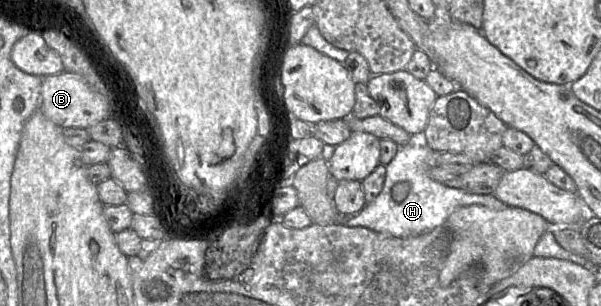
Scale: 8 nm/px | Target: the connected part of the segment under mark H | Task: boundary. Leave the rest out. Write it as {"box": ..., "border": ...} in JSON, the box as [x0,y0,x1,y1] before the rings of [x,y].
{"box":[339,132,507,237],"border":[[[424,132],[411,135],[407,144],[399,146],[395,157],[387,164],[386,177],[383,188],[377,198],[364,206],[357,214],[344,216],[339,213],[339,223],[348,227],[366,227],[373,231],[388,234],[394,237],[406,237],[420,235],[429,232],[446,223],[450,214],[461,206],[483,205],[493,210],[502,210],[507,207],[505,203],[493,194],[474,194],[462,188],[454,188],[443,185],[429,176],[429,170],[436,165],[436,154],[443,152],[433,151],[425,141]]]}

